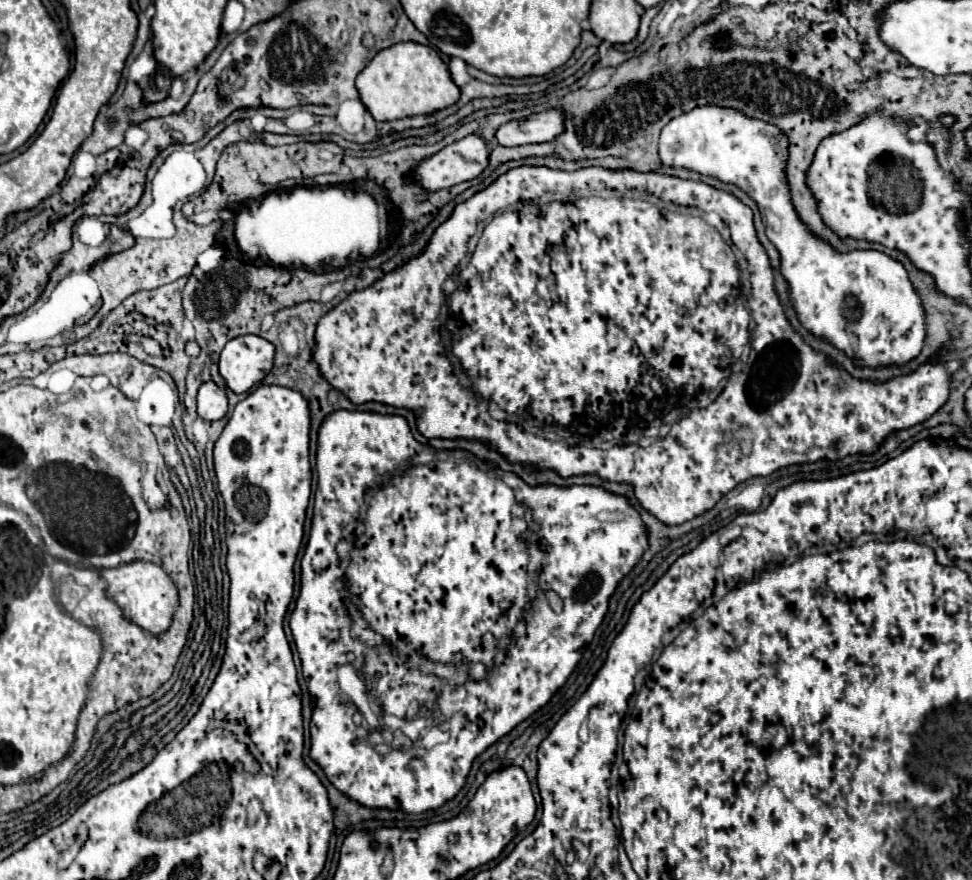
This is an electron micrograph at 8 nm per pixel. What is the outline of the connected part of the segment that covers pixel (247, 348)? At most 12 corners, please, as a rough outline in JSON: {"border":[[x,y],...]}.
{"border":[[254,334],[232,338],[220,374],[236,394],[260,384],[274,344]]}

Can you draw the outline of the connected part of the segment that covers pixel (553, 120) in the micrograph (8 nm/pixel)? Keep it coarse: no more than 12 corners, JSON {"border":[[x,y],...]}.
{"border":[[562,108],[498,128],[502,146],[542,144],[566,132]]}

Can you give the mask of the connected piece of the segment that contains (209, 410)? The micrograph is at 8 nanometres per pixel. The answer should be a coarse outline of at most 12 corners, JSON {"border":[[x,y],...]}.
{"border":[[214,382],[198,390],[198,416],[222,420],[228,398]]}

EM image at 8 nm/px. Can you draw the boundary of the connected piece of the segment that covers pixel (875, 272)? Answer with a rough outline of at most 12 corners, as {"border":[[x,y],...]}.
{"border":[[700,106],[664,166],[758,204],[796,316],[856,366],[908,364],[926,334],[900,262],[838,254],[790,202],[786,136]]}

